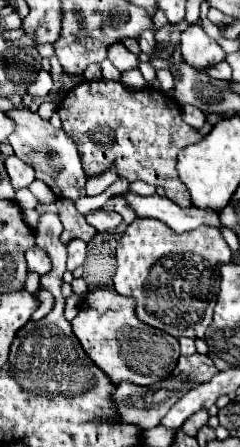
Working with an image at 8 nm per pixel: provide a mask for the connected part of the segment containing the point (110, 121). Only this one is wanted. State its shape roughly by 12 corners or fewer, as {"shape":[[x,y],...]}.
{"shape":[[83,81],[57,113],[87,177],[163,187],[201,141],[171,97]]}

